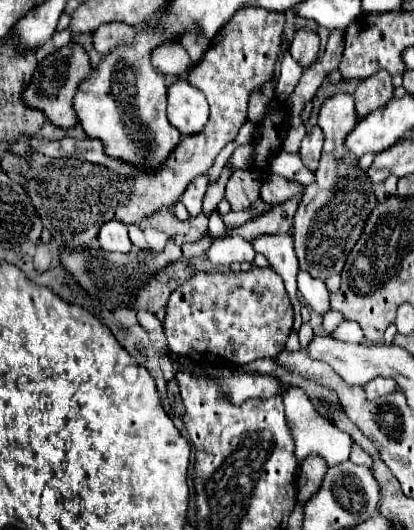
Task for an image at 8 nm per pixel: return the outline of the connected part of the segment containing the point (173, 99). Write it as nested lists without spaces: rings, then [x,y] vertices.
[[[177,80],[169,88],[167,118],[183,136],[199,134],[209,120],[209,106],[205,94],[193,88],[189,82]]]

